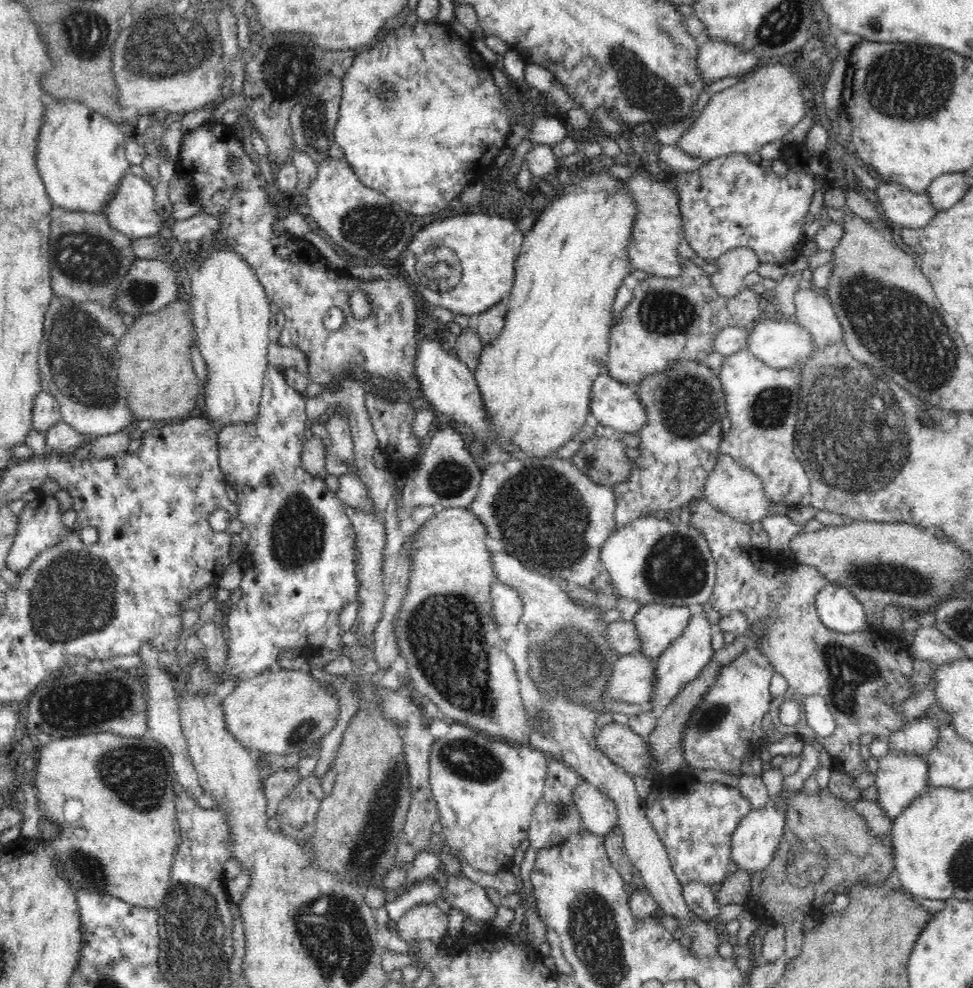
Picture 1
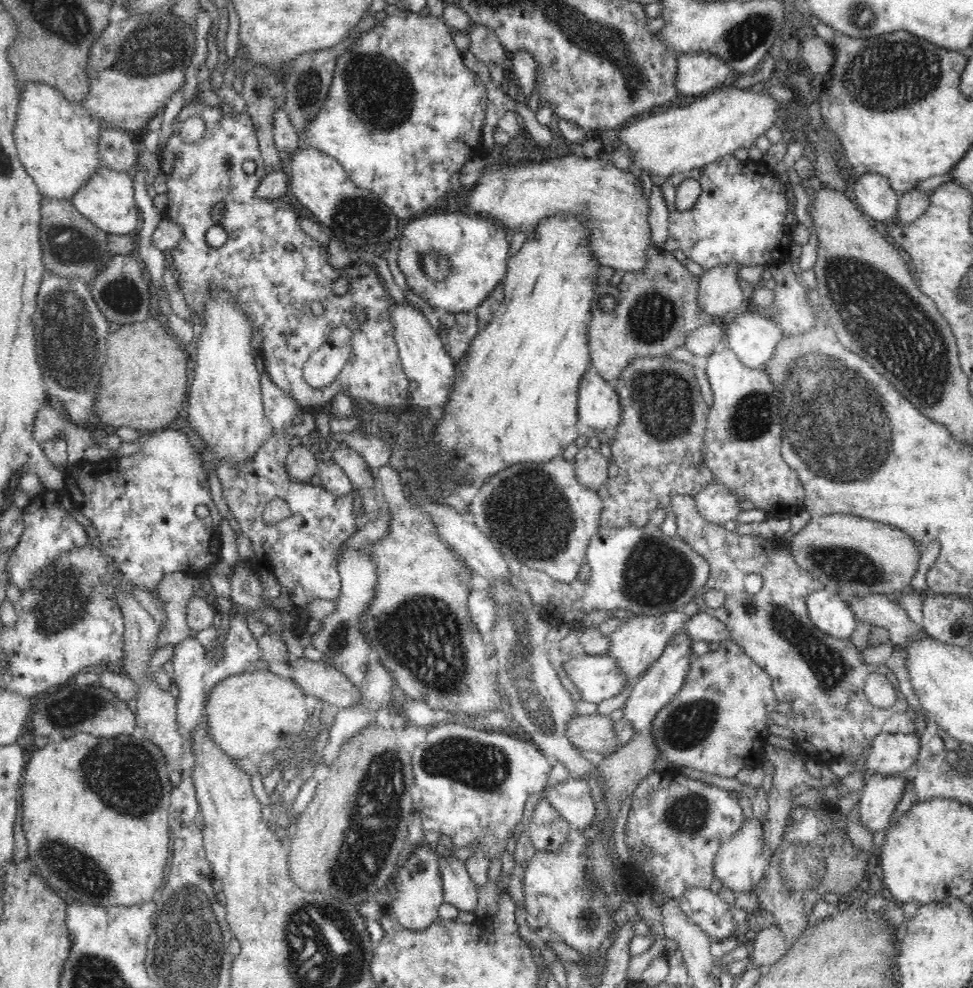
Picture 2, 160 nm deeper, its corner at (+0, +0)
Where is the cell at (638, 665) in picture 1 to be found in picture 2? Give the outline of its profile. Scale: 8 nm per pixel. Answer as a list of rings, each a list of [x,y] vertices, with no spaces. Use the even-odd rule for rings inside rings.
[[[577,651],[563,659],[563,667],[570,680],[578,688],[583,700],[597,705],[616,696],[626,680],[630,681],[615,660],[606,654],[589,655]]]

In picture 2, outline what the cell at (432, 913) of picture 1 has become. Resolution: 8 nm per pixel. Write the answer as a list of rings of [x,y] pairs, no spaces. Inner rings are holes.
[[[424,842],[423,845],[409,851],[404,864],[400,866],[396,876],[390,881],[390,894],[393,901],[390,904],[390,911],[399,920],[399,923],[412,930],[424,930],[435,918],[438,918],[438,908],[443,902],[443,881],[438,867],[439,856],[436,850]]]

